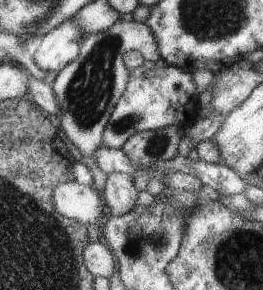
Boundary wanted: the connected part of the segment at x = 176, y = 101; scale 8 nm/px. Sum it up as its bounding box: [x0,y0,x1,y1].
[103,65,202,149]

